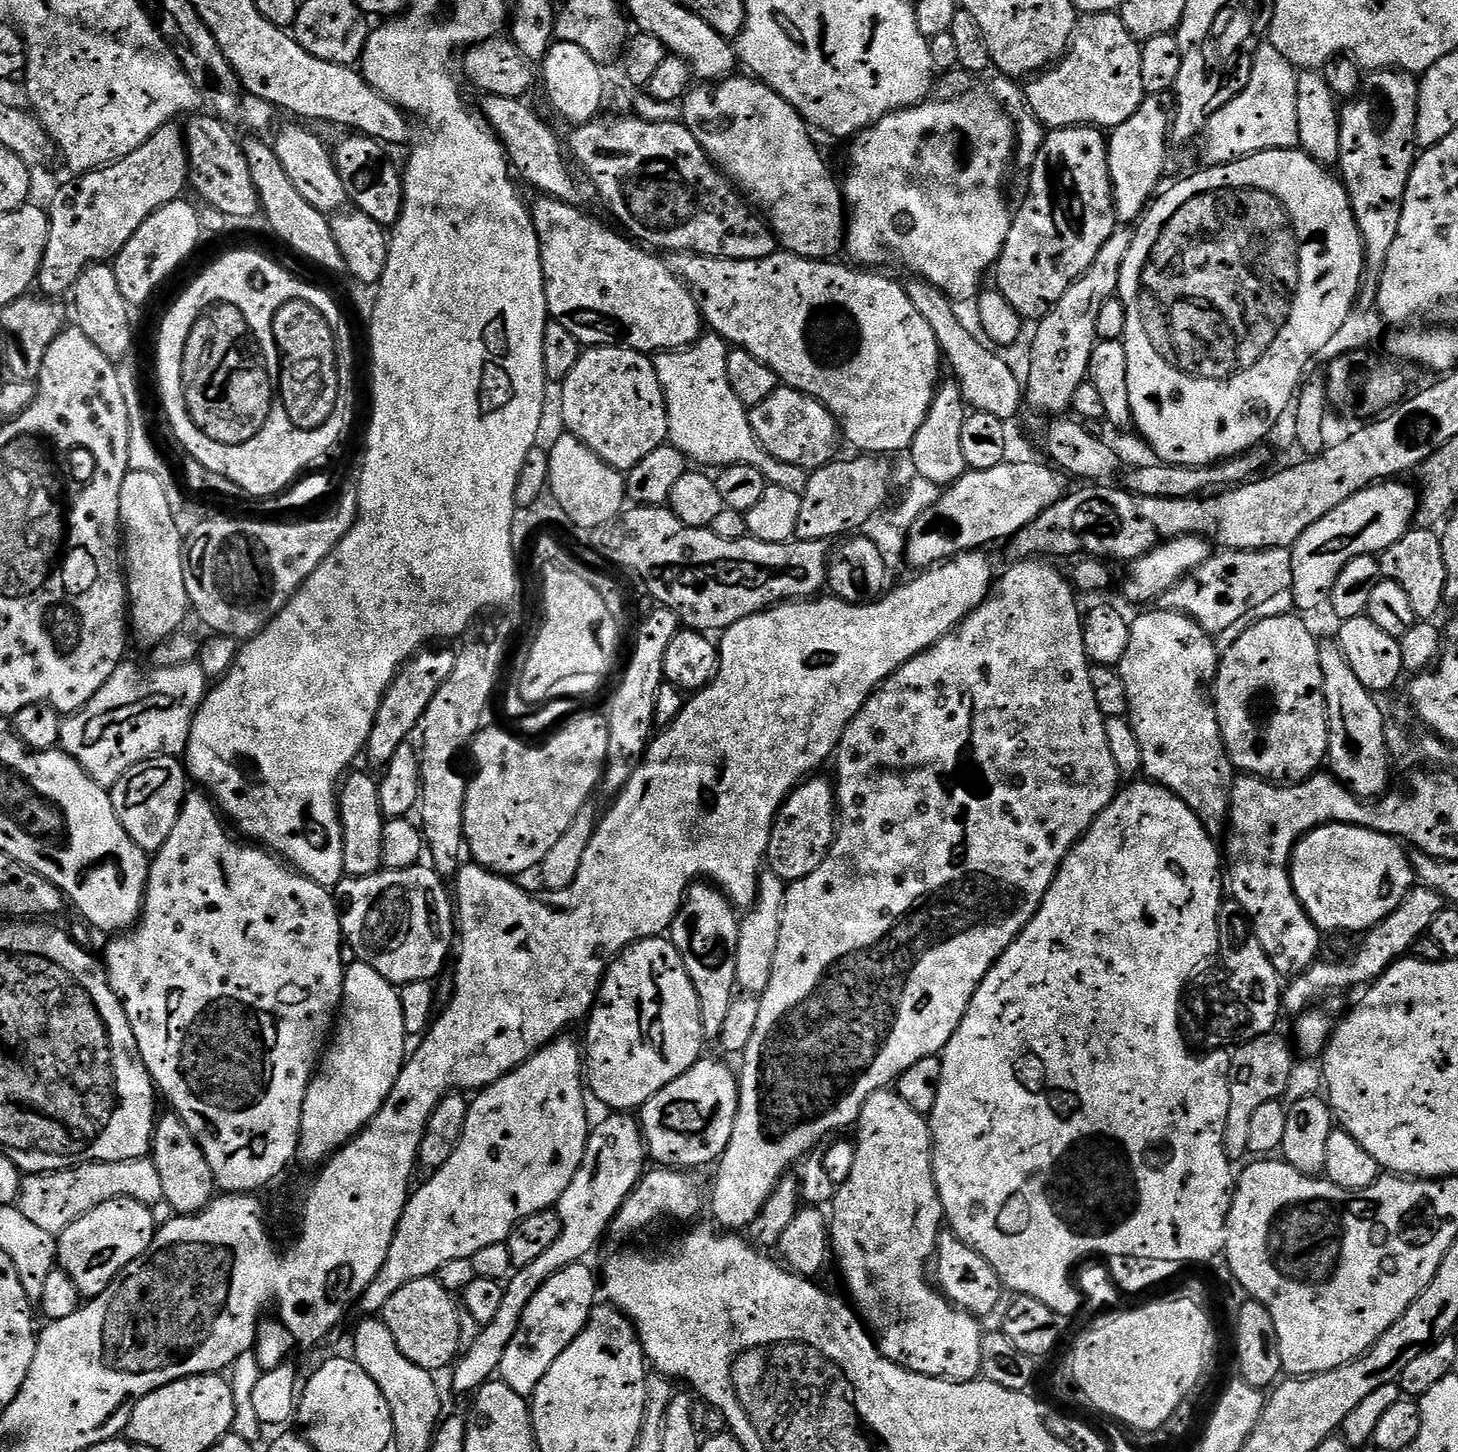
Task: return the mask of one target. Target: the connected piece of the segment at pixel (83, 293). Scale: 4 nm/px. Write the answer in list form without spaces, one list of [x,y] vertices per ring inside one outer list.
[[[108,262],[89,264],[86,271],[76,279],[76,284],[70,293],[71,300],[72,308],[76,311],[75,327],[80,328],[82,334],[86,334],[86,338],[90,338],[90,342],[94,342],[94,346],[98,346],[98,350],[102,350],[102,354],[106,354],[106,358],[110,358],[114,362],[120,362],[120,359],[132,348],[132,320],[128,317],[130,306],[125,302],[118,290],[115,267]]]

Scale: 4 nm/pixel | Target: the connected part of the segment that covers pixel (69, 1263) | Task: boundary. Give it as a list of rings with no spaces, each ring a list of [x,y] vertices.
[[[137,1200],[102,1202],[102,1206],[90,1210],[60,1233],[56,1245],[59,1267],[74,1278],[74,1286],[78,1286],[81,1297],[102,1294],[123,1268],[130,1266],[130,1262],[137,1260],[148,1249],[156,1237],[157,1227],[149,1205]]]

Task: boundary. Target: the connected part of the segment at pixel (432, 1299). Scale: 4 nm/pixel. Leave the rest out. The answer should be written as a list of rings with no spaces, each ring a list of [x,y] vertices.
[[[435,1278],[415,1280],[406,1282],[406,1286],[386,1302],[382,1313],[384,1325],[394,1334],[394,1342],[398,1342],[398,1350],[402,1350],[414,1366],[422,1366],[433,1374],[440,1374],[444,1367],[447,1369],[461,1351],[458,1304],[452,1300],[455,1300],[453,1293],[447,1292]]]

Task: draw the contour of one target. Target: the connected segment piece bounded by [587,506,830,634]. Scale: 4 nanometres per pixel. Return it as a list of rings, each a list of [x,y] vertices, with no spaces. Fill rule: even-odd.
[[[632,506],[620,513],[610,522],[602,526],[591,529],[587,533],[588,540],[592,543],[592,548],[600,556],[605,556],[612,564],[621,564],[624,568],[629,568],[632,572],[637,572],[644,579],[644,584],[648,587],[650,595],[656,599],[657,605],[669,608],[685,629],[703,632],[705,634],[723,633],[724,629],[734,626],[734,622],[742,622],[742,618],[750,618],[754,614],[764,612],[767,608],[773,608],[775,604],[782,604],[789,600],[806,600],[815,597],[817,593],[825,587],[828,579],[828,557],[830,555],[830,544],[826,540],[798,540],[791,539],[787,544],[775,544],[774,542],[762,542],[745,538],[738,542],[725,542],[723,538],[718,538],[718,534],[706,528],[687,528],[685,524],[672,513],[668,506]]]

